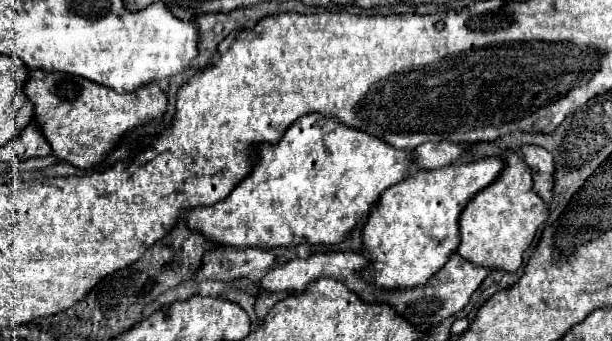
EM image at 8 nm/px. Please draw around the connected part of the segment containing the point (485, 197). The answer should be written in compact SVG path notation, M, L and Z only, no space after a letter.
M473 144L467 152L467 162L499 156L503 160L501 174L483 190L479 190L459 216L459 248L457 252L475 266L487 266L497 270L515 272L521 266L523 252L531 246L537 228L547 220L547 204L533 192L531 172L517 152L501 150L495 144Z

